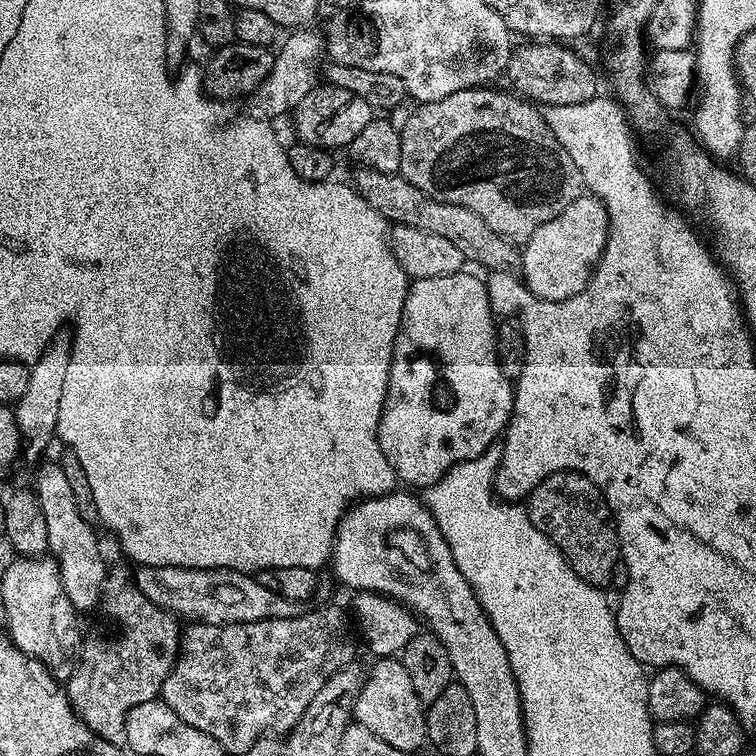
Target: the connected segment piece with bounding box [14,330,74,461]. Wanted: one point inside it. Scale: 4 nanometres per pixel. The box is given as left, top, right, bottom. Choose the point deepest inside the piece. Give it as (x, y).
(37, 413)

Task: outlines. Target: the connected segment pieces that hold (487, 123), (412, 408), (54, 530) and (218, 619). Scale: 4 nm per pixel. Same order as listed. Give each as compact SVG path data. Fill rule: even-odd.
M496 86L467 88L447 98L438 98L438 102L416 106L400 128L402 162L399 175L427 196L474 210L490 230L505 240L523 242L530 239L542 222L558 218L570 202L582 195L585 187L578 166L574 166L574 158L562 150L556 133L546 126L543 111L515 91L507 91L499 92Z
M461 270L454 274L446 274L442 278L422 278L412 280L408 286L406 294L406 306L402 314L400 332L396 335L394 342L394 354L392 355L392 365L390 366L390 378L388 379L388 394L384 398L384 409L380 419L380 429L378 430L378 442L382 446L382 454L386 454L386 462L396 471L397 481L404 480L416 490L426 490L431 484L444 477L445 472L467 460L478 458L488 449L491 444L497 443L505 435L508 427L508 419L512 416L512 397L514 395L514 384L509 376L502 374L500 369L500 359L496 353L496 329L497 321L490 306L488 297L488 285L483 279L471 276L468 270Z
M41 463L40 469L36 472L36 485L34 491L37 501L42 510L42 516L46 522L46 533L49 535L48 549L51 559L55 560L62 582L62 590L66 594L66 598L70 598L70 606L76 608L77 613L84 614L92 607L101 603L104 594L104 577L106 575L106 567L104 568L104 556L100 553L100 544L96 541L96 532L92 529L93 525L82 518L82 514L78 514L78 502L74 498L74 490L70 486L70 482L66 478L66 470L63 463L56 464Z
M139 565L134 572L134 583L148 600L160 608L166 609L173 615L186 620L208 625L234 625L273 620L274 618L288 618L299 615L300 606L297 601L291 601L267 590L259 583L255 575L247 572L230 570L229 568L190 568L190 567L150 567Z

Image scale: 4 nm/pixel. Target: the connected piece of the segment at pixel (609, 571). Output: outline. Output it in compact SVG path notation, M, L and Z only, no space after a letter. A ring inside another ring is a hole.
M555 472L550 474L542 483L526 498L526 511L530 522L546 534L560 548L560 553L566 558L566 562L588 584L604 586L614 576L614 566L621 563L620 539L616 533L616 521L610 518L608 503L600 488L590 478L583 476L581 472Z

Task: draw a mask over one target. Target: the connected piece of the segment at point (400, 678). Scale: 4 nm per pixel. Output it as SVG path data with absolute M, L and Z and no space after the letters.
M380 658L375 661L372 673L363 677L360 693L356 695L356 703L352 705L352 715L355 723L366 726L370 734L378 734L382 742L390 742L398 750L406 750L416 754L420 747L425 747L428 739L428 722L425 705L420 703L418 694L414 694L414 682L410 682L410 674L406 674L406 666L396 658Z

